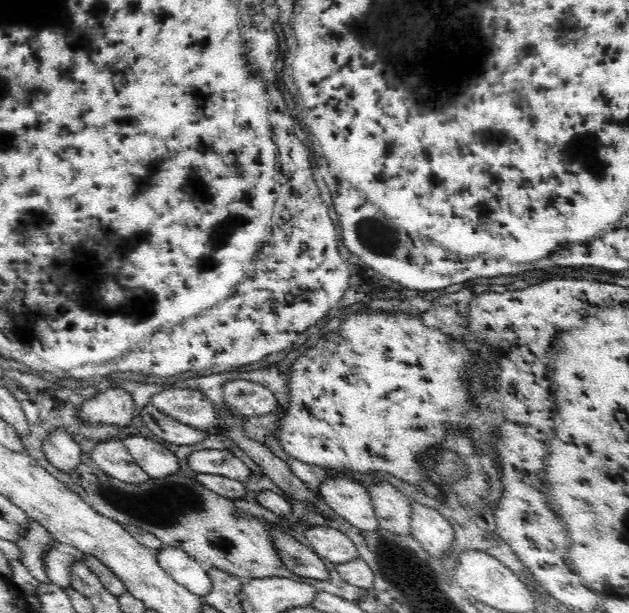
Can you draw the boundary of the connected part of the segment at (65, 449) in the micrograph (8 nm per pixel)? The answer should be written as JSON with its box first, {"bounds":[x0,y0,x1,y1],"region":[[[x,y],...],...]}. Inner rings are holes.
{"bounds":[41,429,80,473],"region":[[[56,429],[41,443],[43,455],[47,462],[61,471],[70,473],[80,462],[79,444],[65,430]]]}

